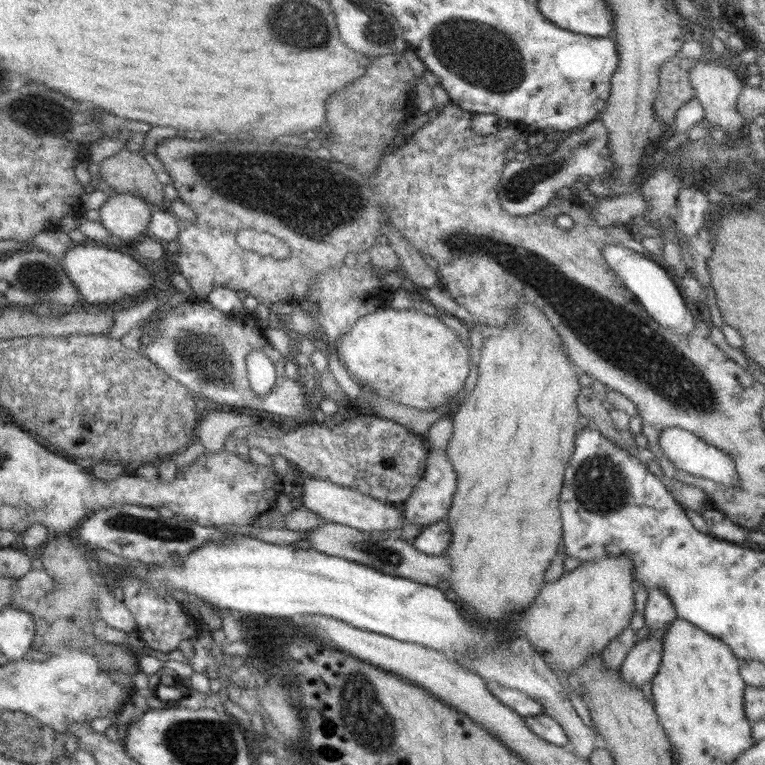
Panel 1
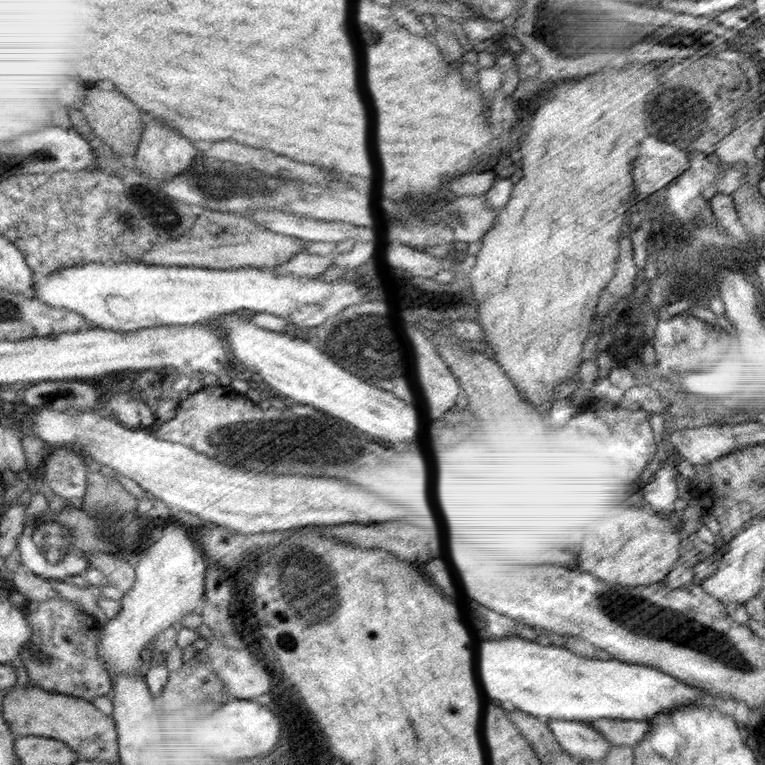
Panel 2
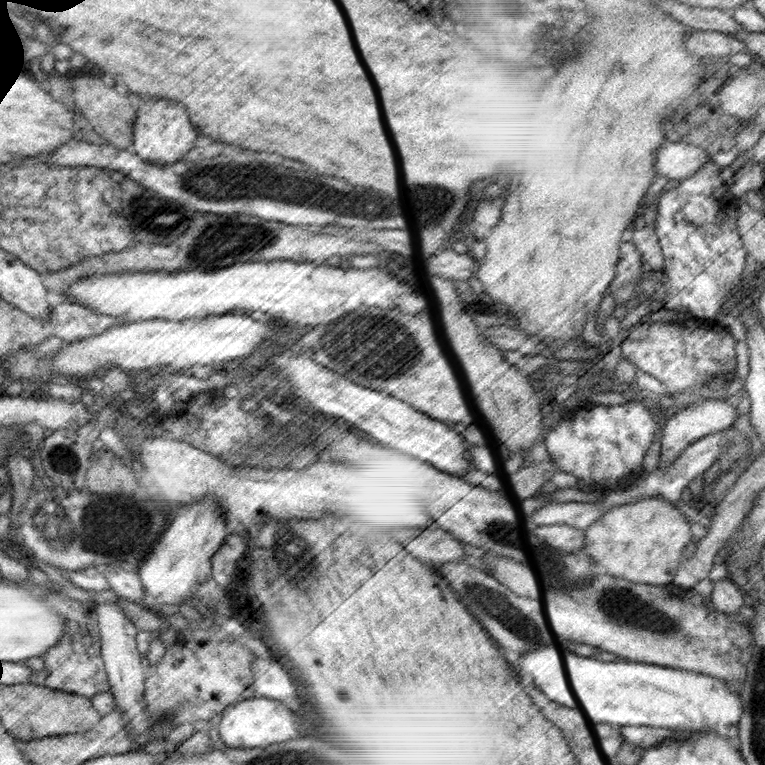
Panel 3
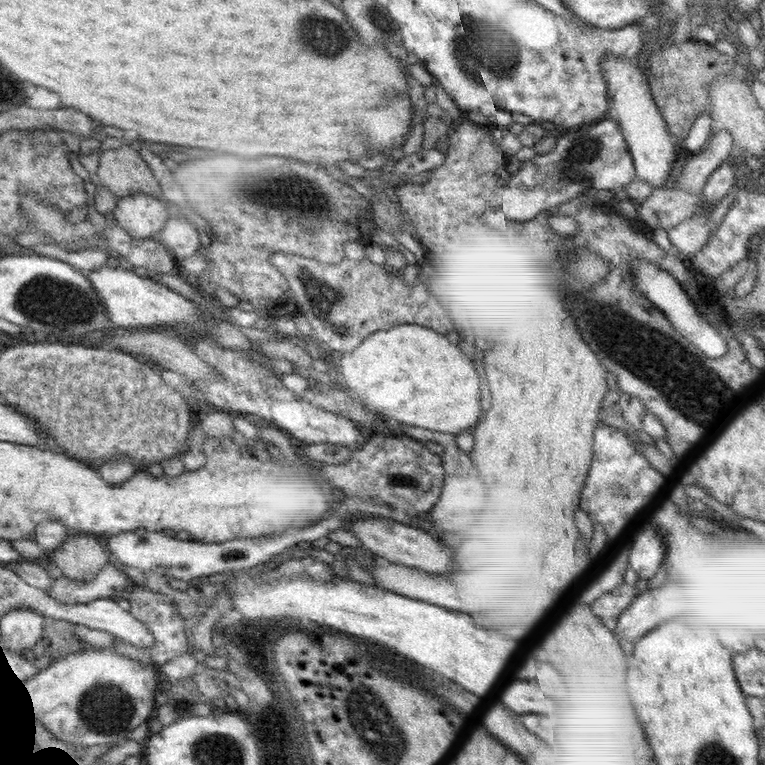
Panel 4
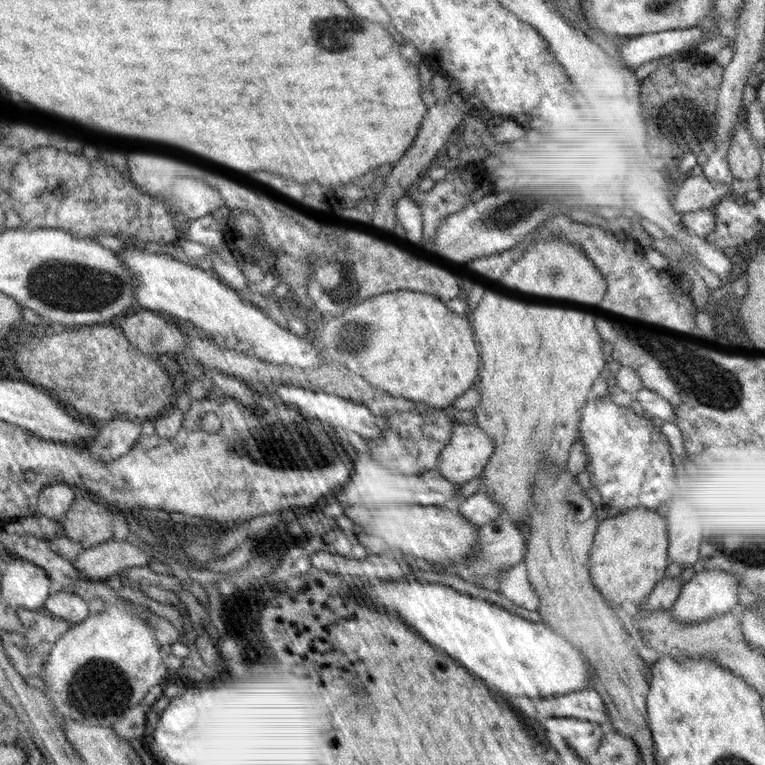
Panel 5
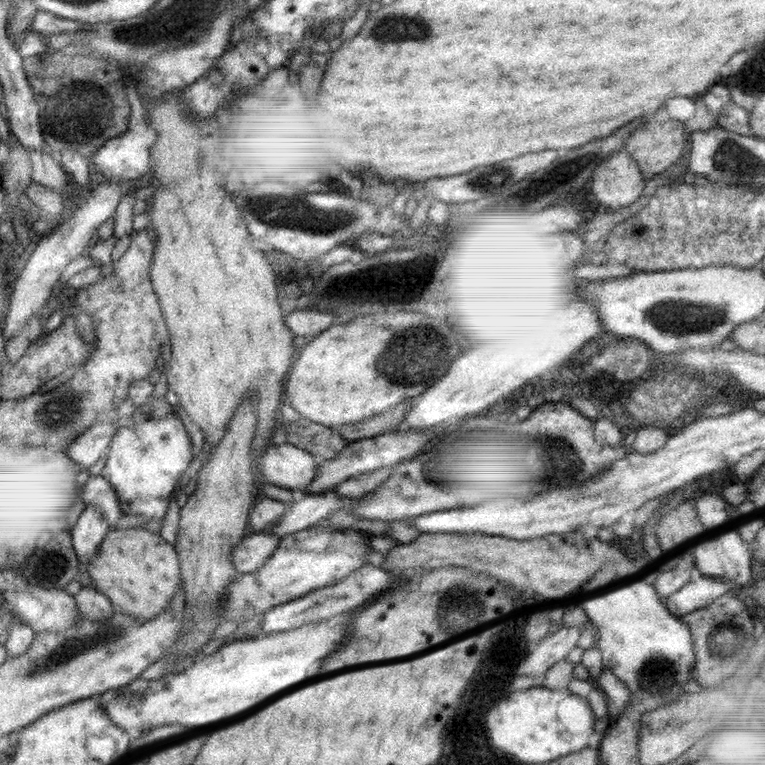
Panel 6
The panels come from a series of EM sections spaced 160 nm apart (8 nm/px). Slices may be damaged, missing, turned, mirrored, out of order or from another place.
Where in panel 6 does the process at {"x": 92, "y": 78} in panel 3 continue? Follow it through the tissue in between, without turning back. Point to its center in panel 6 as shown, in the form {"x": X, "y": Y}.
{"x": 658, "y": 144}

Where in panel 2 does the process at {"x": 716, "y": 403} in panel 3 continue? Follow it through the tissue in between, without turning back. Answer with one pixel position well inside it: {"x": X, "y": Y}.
{"x": 659, "y": 493}

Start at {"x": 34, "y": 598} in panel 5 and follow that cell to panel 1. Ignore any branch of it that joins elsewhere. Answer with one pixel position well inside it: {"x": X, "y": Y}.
{"x": 13, "y": 630}

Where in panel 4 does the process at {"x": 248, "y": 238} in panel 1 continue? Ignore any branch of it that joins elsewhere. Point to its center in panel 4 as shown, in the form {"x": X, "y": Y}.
{"x": 343, "y": 303}

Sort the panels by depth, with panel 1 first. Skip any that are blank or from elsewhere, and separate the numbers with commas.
1, 4, 5, 6, 2, 3

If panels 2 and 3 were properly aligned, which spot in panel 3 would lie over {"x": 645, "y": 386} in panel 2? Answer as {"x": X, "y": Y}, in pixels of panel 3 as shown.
{"x": 645, "y": 388}

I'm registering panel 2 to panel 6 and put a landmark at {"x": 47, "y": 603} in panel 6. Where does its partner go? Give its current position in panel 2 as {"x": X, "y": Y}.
{"x": 714, "y": 592}

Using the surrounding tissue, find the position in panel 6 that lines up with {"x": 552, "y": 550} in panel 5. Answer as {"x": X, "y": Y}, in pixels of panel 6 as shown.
{"x": 221, "y": 571}

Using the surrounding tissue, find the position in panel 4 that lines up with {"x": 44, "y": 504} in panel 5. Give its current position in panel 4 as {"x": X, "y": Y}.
{"x": 46, "y": 526}

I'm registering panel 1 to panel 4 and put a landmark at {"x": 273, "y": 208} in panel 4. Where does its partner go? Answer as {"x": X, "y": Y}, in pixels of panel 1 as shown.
{"x": 267, "y": 194}

